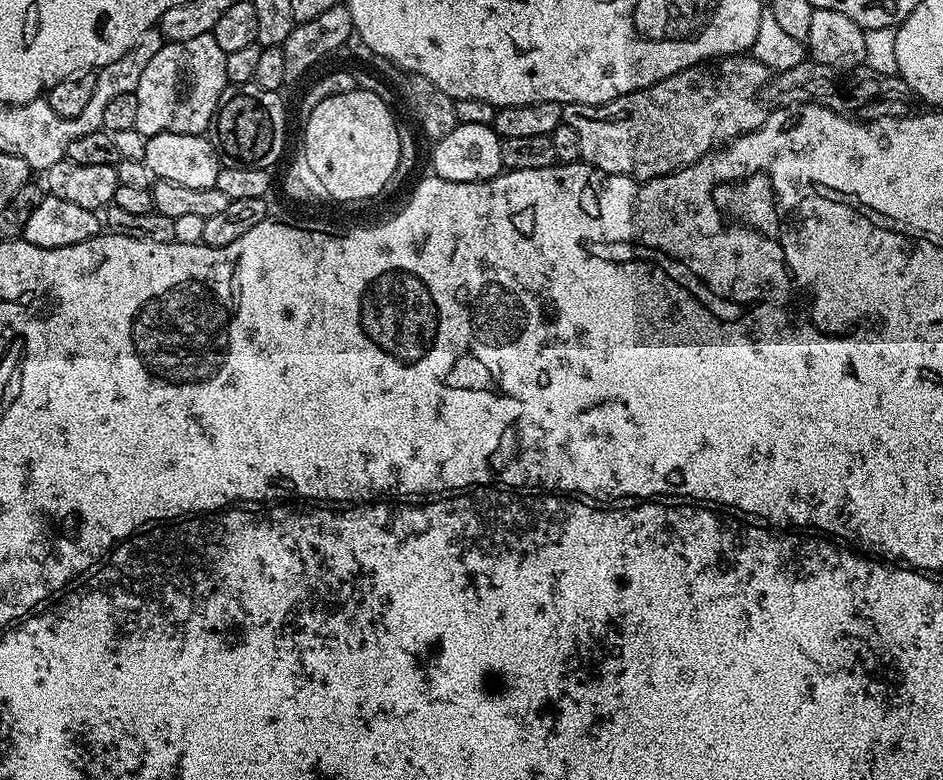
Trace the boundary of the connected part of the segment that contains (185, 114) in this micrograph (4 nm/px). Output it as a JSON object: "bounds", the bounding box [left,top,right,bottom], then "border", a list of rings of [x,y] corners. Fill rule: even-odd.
{"bounds":[136,33,229,138],"border":[[[212,33],[198,34],[187,42],[166,42],[146,62],[142,78],[136,87],[138,118],[136,129],[146,138],[163,132],[174,134],[207,133],[212,127],[212,115],[218,106],[222,90],[229,85],[226,78],[228,53],[214,42]]]}

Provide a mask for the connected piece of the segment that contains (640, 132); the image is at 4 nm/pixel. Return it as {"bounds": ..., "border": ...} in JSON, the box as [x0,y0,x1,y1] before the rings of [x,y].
{"bounds":[563,54,770,180],"border":[[[737,54],[735,56],[719,57],[718,62],[705,62],[695,64],[693,68],[678,70],[678,74],[670,74],[670,78],[662,78],[662,82],[654,82],[654,86],[646,86],[637,92],[619,96],[609,104],[566,104],[564,105],[563,123],[568,124],[578,133],[578,142],[582,146],[580,160],[585,164],[607,172],[610,176],[631,176],[633,180],[653,180],[656,176],[667,176],[670,172],[677,172],[687,164],[698,162],[703,156],[716,151],[717,148],[729,144],[738,136],[745,136],[764,125],[766,105],[760,99],[760,92],[765,88],[770,79],[770,69],[762,62],[755,59],[752,54]]]}

